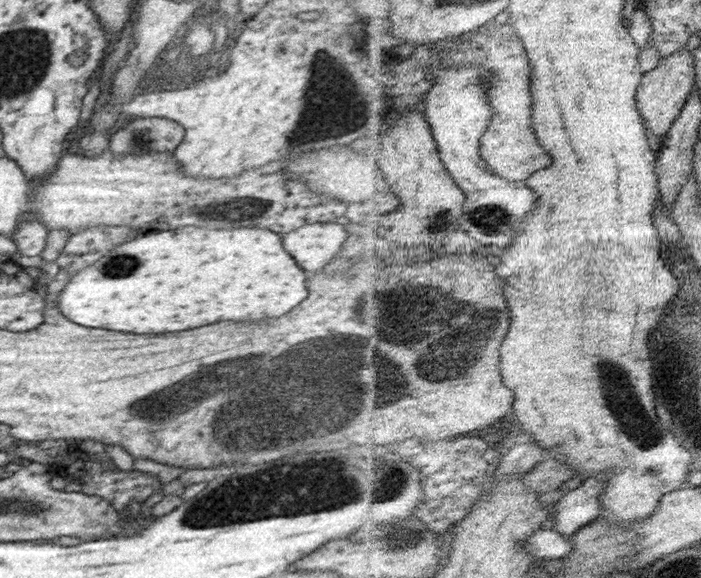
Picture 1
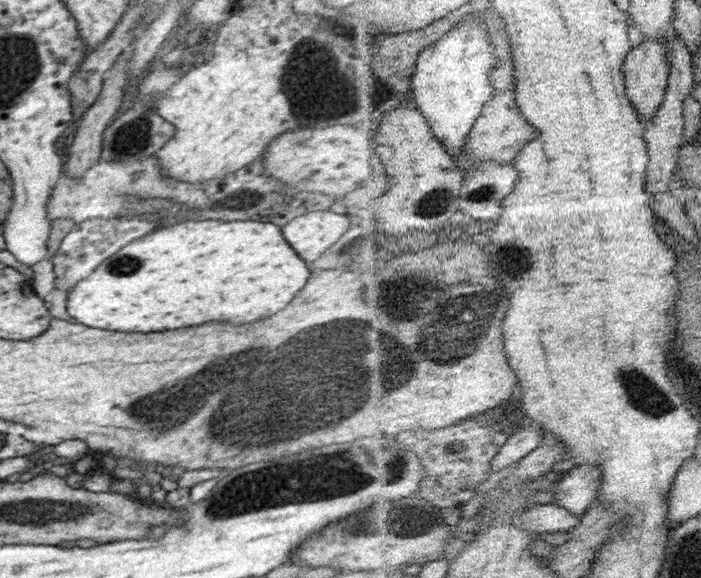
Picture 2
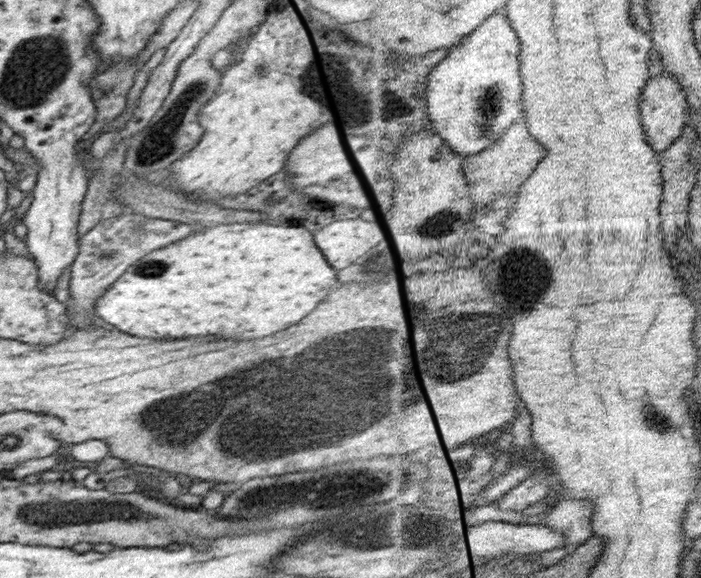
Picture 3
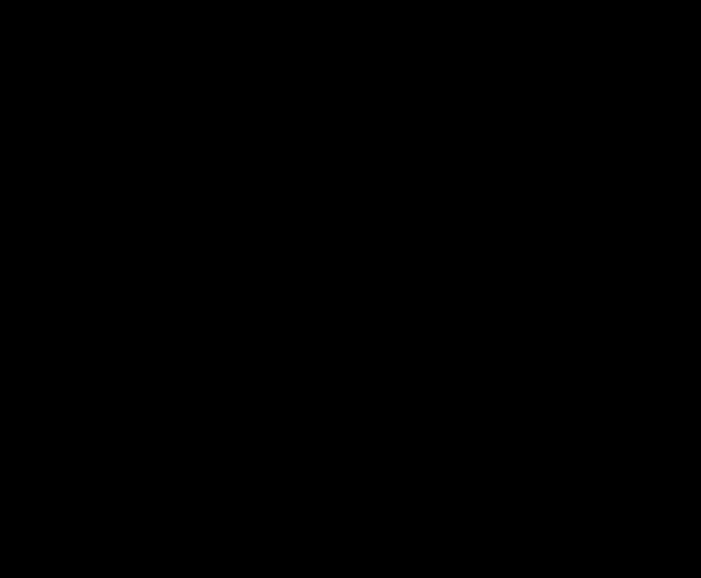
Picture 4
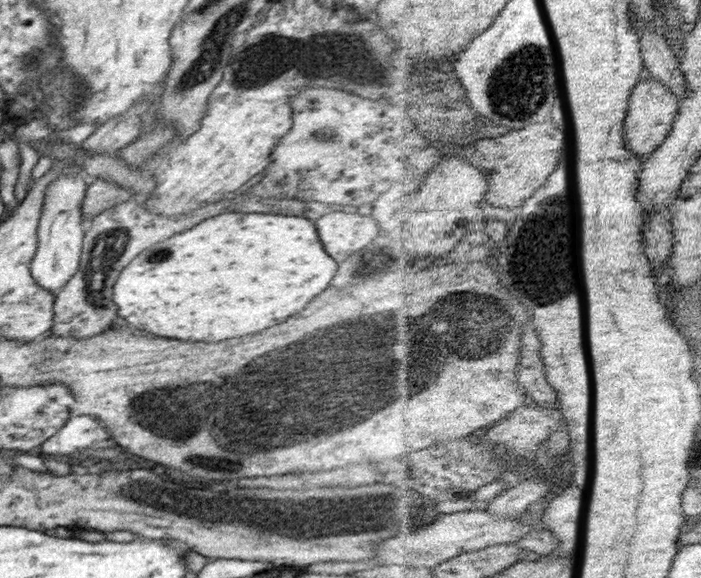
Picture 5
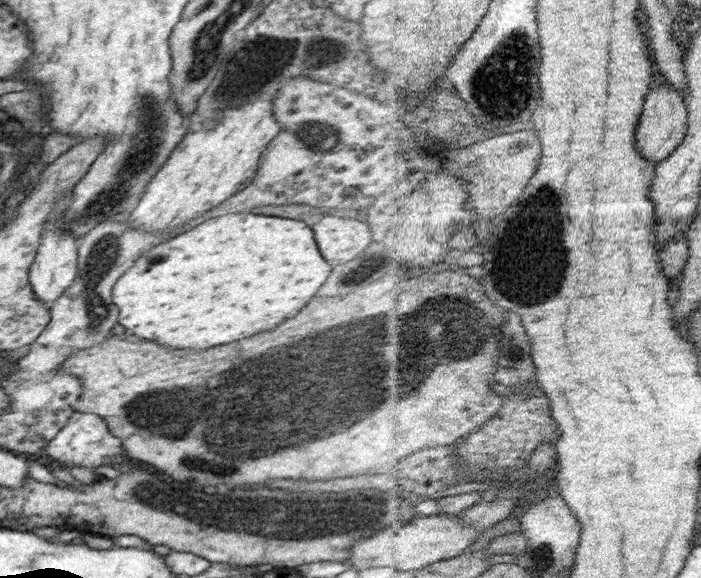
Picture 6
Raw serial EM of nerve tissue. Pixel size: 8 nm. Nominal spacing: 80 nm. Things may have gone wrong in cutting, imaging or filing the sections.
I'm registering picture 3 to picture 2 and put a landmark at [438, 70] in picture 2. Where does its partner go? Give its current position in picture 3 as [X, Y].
[454, 86]

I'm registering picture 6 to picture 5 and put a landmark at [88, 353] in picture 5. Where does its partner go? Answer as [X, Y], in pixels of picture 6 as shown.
[85, 353]

